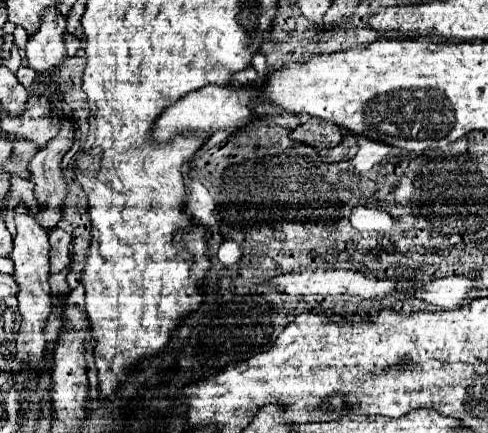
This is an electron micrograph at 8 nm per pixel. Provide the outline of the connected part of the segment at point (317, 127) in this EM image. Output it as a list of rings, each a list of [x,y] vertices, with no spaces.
[[[311,118],[307,124],[291,130],[291,140],[313,148],[335,148],[343,140],[343,134],[337,124],[331,124],[329,120]]]

